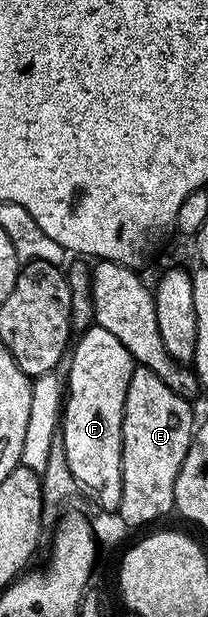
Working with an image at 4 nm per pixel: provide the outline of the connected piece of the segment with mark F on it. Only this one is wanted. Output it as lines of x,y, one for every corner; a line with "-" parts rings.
91,325
77,336
69,356
70,380
64,383
64,406
60,420
60,432
64,441
64,450
68,457
68,466
72,477
78,485
90,490
90,495
111,513
117,512
122,492
122,418
124,417
124,401
128,393
128,381
132,381
135,361
120,345
120,340
112,337
108,329

